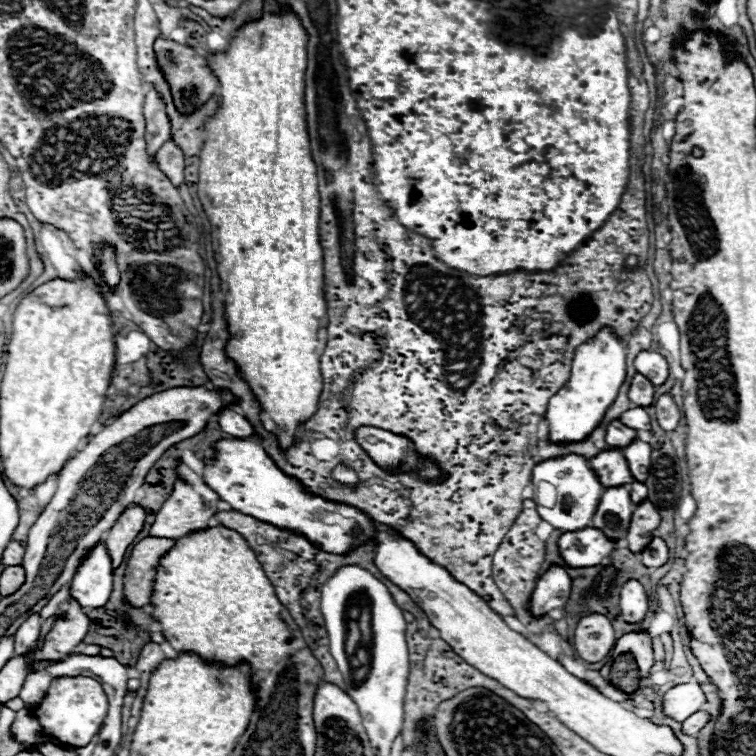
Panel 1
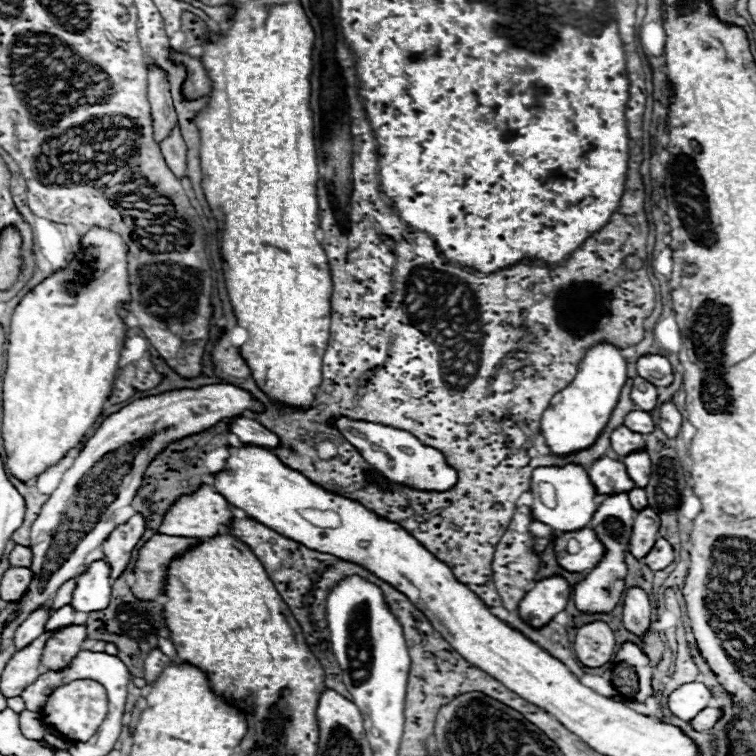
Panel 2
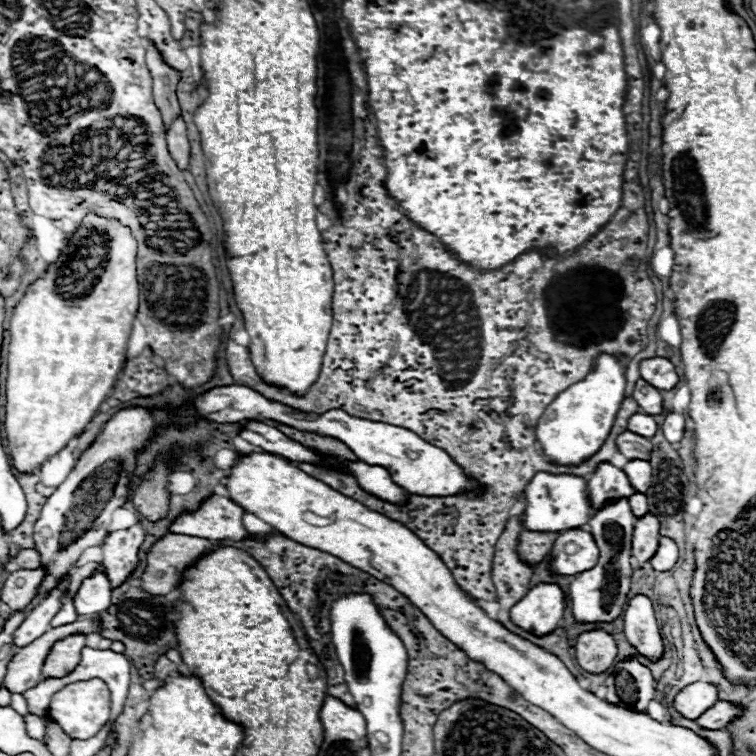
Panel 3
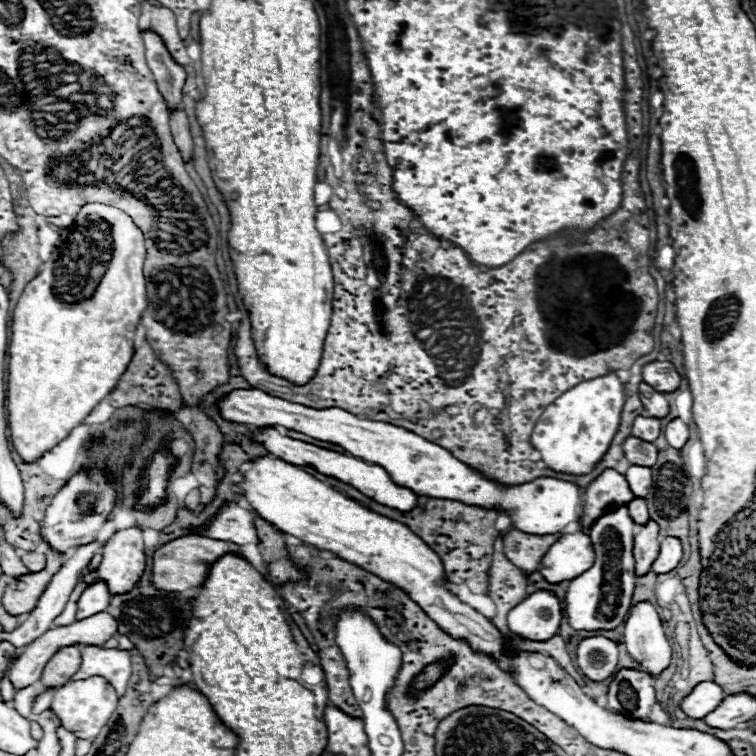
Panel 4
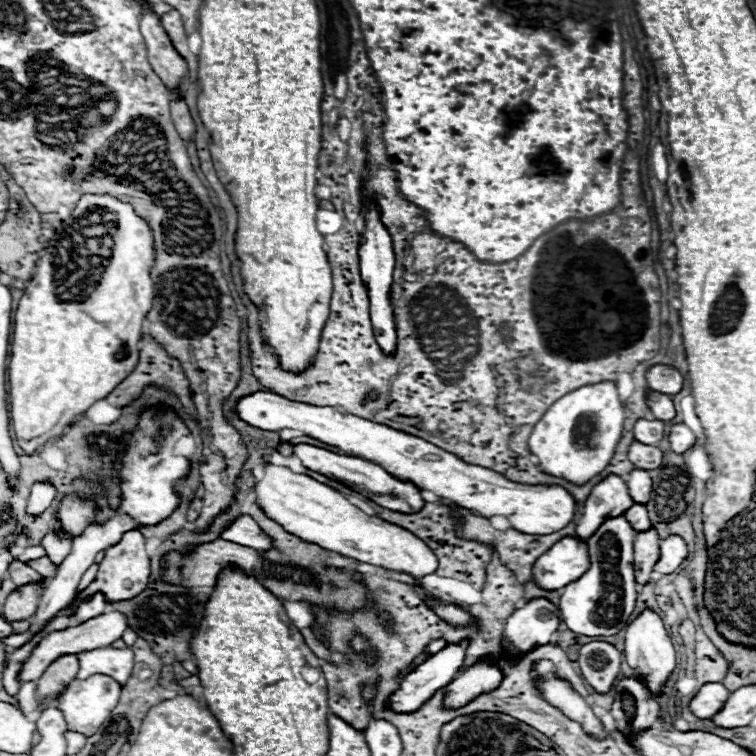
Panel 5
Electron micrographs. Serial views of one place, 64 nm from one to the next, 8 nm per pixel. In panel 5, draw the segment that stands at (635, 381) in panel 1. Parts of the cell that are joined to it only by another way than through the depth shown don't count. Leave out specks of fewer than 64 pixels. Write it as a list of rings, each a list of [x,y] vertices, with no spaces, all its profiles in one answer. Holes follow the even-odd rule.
[[[652,390],[652,392],[648,394],[648,406],[650,406],[654,418],[658,418],[658,420],[668,422],[668,420],[672,420],[672,418],[676,416],[674,402],[672,402],[672,398],[666,396],[666,394],[660,394],[660,392],[654,392],[654,390]]]

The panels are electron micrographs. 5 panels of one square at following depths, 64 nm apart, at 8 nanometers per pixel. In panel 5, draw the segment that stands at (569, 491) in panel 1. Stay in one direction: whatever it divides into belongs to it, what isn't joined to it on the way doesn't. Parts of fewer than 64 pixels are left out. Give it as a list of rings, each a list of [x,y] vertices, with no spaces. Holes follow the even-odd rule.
[[[256,392],[252,396],[240,398],[238,416],[260,430],[298,430],[320,442],[364,456],[376,464],[382,464],[382,468],[386,468],[386,472],[390,472],[392,476],[400,480],[412,480],[420,490],[430,490],[448,502],[476,512],[478,516],[504,516],[514,530],[526,534],[552,534],[564,528],[574,518],[574,500],[562,486],[516,484],[490,468],[466,464],[454,454],[440,450],[422,438],[352,414],[338,414],[332,406],[314,406],[306,402],[294,402],[270,392]]]

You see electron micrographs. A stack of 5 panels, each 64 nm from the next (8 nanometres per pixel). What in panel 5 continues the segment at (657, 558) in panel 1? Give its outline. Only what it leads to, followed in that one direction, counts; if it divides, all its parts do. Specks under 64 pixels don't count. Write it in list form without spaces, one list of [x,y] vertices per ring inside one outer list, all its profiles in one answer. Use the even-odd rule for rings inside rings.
[[[668,536],[660,542],[660,560],[654,572],[672,574],[688,558],[688,546],[682,536]]]

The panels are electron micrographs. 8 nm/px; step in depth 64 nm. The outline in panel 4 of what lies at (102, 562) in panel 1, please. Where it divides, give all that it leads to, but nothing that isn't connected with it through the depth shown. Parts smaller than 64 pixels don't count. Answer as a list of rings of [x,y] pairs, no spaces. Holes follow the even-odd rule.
[[[94,582],[92,586],[88,586],[80,600],[78,600],[78,612],[76,612],[76,620],[84,620],[86,616],[94,616],[98,612],[104,612],[110,604],[110,592],[106,588],[104,582]]]

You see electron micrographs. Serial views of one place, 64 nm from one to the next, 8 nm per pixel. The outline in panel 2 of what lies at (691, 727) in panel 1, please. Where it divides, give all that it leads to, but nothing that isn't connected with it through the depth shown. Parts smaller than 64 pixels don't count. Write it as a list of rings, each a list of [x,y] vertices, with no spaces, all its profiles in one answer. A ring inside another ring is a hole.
[[[704,708],[696,718],[690,720],[690,724],[692,724],[694,730],[706,732],[706,730],[712,730],[714,728],[714,724],[720,720],[722,714],[724,714],[722,708]]]

